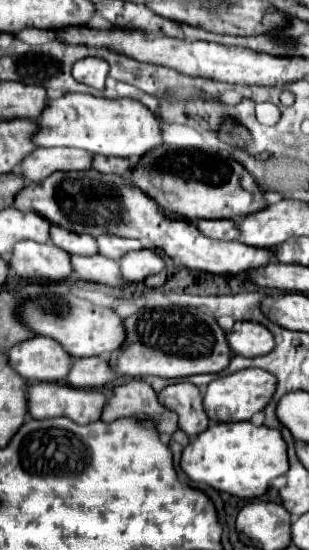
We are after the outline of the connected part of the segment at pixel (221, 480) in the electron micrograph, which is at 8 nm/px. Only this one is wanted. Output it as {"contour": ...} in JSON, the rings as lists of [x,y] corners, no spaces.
{"contour":[[[251,421],[211,423],[183,449],[179,465],[193,483],[203,483],[241,499],[261,497],[267,491],[269,481],[289,469],[287,445],[281,433],[265,425],[257,427]]]}

